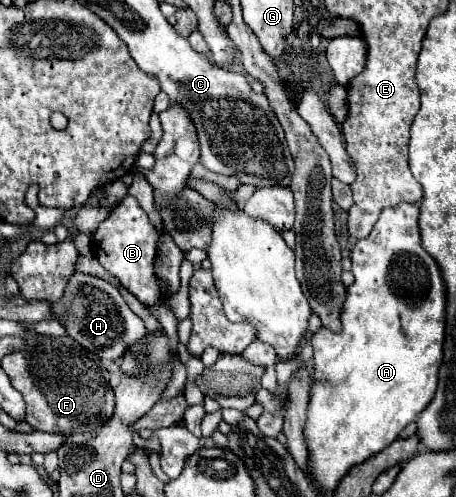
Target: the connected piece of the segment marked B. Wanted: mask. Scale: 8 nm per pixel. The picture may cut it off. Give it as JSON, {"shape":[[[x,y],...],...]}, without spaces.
{"shape":[[[125,195],[121,203],[117,203],[111,215],[97,227],[93,239],[93,255],[99,263],[119,279],[119,283],[131,291],[143,305],[151,307],[161,301],[161,283],[155,273],[155,257],[159,245],[159,233],[151,225],[147,213],[141,209],[133,195]]]}

